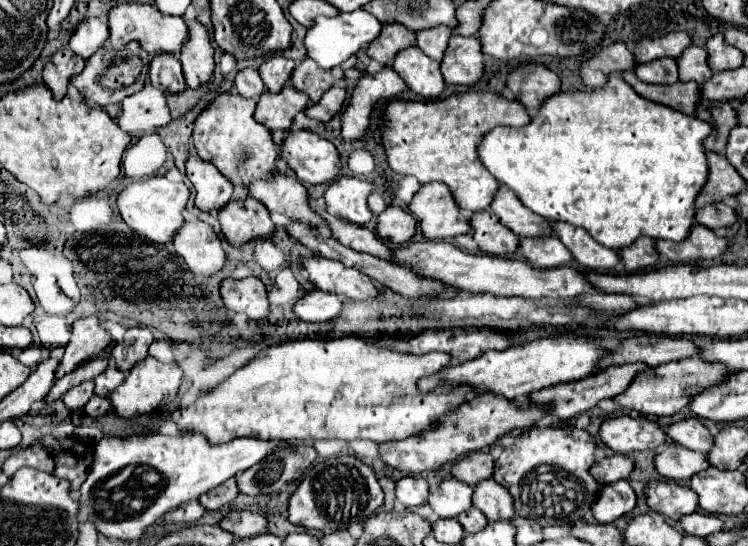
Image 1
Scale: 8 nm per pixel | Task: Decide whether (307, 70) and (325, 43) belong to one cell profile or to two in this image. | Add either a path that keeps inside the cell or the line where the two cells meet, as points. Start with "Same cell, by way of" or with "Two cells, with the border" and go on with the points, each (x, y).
Two cells, with the border (307, 57), (314, 60), (314, 62), (318, 64), (320, 68), (329, 70), (330, 68), (341, 66), (347, 59), (350, 59), (354, 56)

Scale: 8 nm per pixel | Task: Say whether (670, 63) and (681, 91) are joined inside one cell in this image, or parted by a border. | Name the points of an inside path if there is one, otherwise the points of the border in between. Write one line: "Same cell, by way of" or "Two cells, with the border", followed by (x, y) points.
Two cells, with the border (633, 70), (634, 74), (640, 80), (642, 80), (642, 82), (647, 82), (648, 84), (673, 84), (676, 83), (679, 79)

